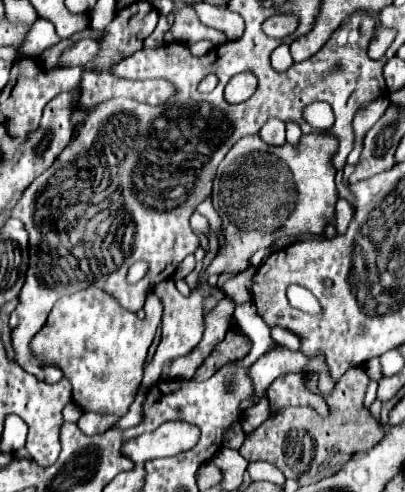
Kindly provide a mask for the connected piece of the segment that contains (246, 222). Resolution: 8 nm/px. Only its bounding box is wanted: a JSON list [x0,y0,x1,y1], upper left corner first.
[206,132,338,276]

